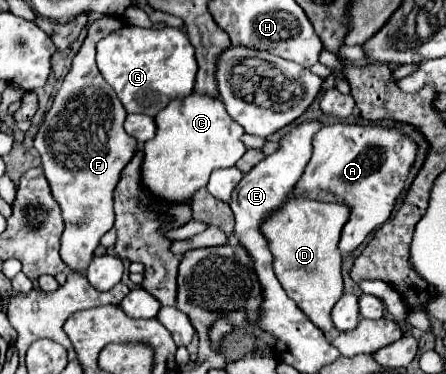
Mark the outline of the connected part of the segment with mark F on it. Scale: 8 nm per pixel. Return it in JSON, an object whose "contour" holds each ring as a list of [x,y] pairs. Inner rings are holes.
{"contour":[[[102,17],[88,27],[88,35],[54,97],[52,109],[34,137],[34,149],[40,153],[46,179],[66,223],[60,255],[66,267],[78,273],[84,273],[94,259],[100,239],[114,225],[114,187],[122,169],[138,151],[136,139],[122,129],[126,109],[94,61],[96,43],[112,31],[116,31],[114,17]]]}

